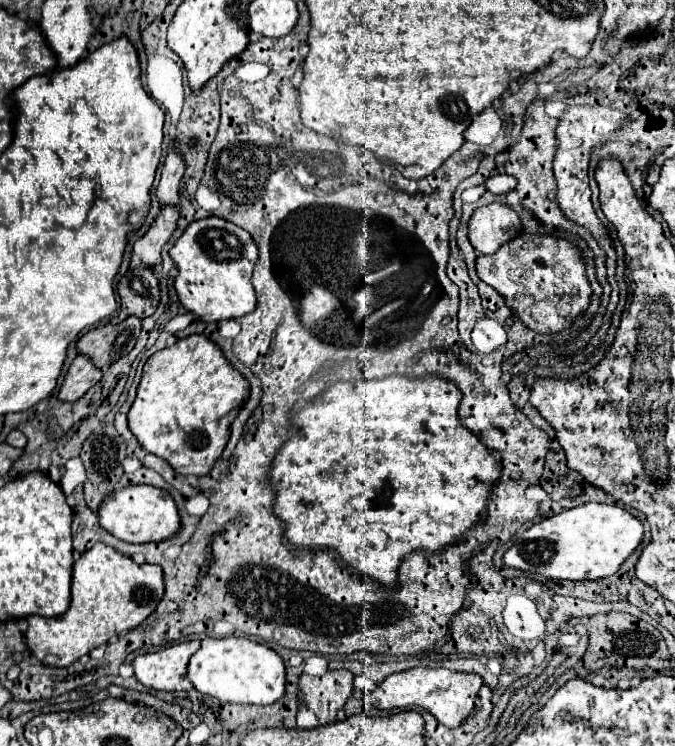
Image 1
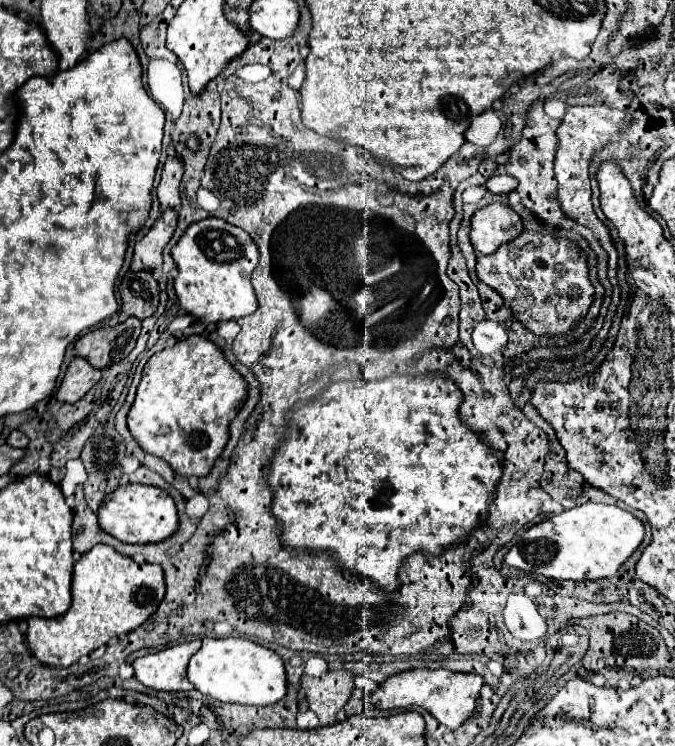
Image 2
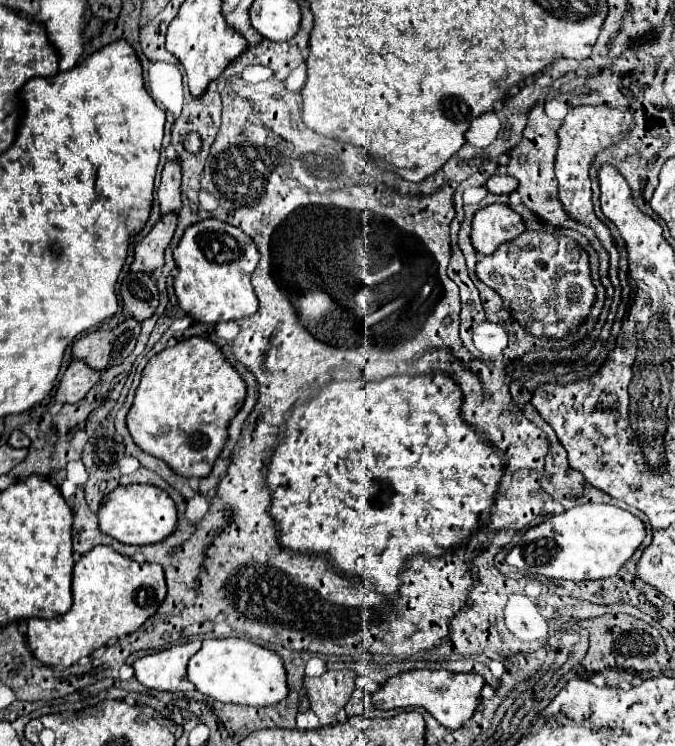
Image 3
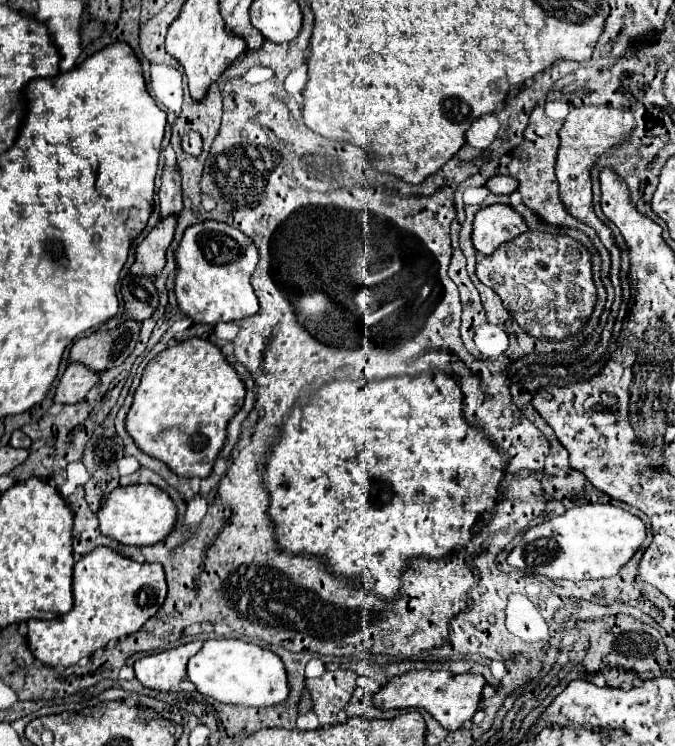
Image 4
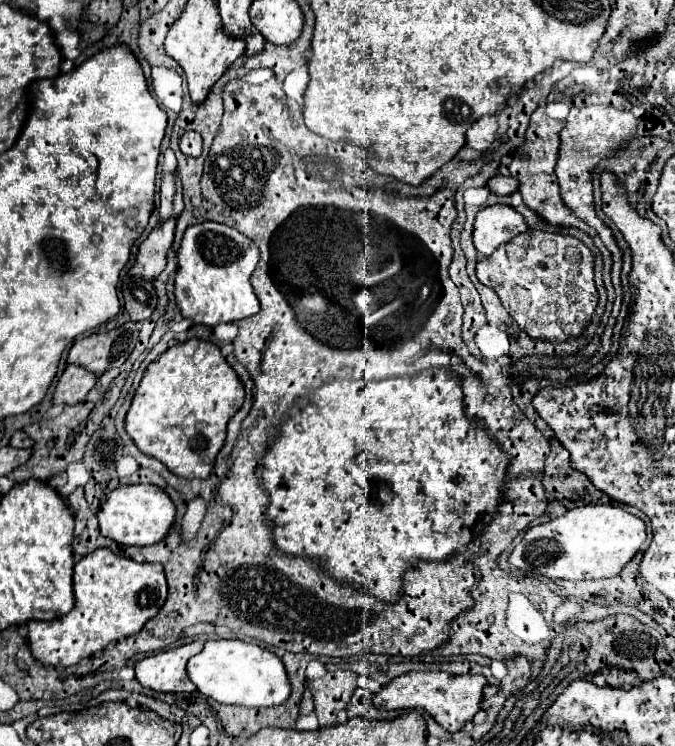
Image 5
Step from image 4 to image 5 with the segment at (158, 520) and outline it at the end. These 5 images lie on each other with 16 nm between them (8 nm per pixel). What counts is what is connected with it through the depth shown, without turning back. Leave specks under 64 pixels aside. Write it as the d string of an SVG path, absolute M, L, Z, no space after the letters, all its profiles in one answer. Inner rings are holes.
M136 484L136 486L118 486L112 492L108 492L96 516L100 522L102 536L122 546L150 546L160 542L168 534L174 522L174 514L176 508L162 488L154 484Z

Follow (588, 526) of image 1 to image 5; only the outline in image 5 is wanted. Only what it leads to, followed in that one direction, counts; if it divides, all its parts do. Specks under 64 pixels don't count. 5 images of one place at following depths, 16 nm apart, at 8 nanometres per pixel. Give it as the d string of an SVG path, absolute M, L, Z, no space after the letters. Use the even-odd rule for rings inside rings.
M580 506L580 508L568 510L560 518L528 528L522 542L510 554L508 562L520 570L536 572L550 580L572 580L572 582L602 580L602 578L612 578L620 574L622 568L636 556L644 540L646 540L646 526L638 516L632 516L630 512L618 506Z

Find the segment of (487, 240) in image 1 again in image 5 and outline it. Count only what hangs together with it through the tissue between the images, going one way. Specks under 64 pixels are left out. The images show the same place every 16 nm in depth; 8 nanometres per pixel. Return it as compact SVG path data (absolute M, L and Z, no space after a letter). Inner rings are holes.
M508 204L488 206L478 212L474 222L474 246L482 256L490 256L498 246L526 232L528 224L520 212Z

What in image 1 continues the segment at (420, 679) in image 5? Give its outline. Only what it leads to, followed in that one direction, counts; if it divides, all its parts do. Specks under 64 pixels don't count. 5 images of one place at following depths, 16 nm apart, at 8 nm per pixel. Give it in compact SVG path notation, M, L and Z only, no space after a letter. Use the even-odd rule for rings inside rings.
M412 668L398 674L388 676L374 692L366 692L366 704L392 710L392 708L424 708L428 710L440 724L448 728L458 728L474 710L474 700L482 688L482 678L478 674L466 672L452 672L446 668Z

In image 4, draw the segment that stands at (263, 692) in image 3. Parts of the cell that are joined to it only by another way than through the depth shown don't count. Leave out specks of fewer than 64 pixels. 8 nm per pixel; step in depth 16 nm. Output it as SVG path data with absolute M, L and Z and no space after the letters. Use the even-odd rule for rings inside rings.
M206 640L202 650L188 660L188 678L198 692L222 704L240 706L276 706L290 694L290 684L282 660L268 648L244 640Z

